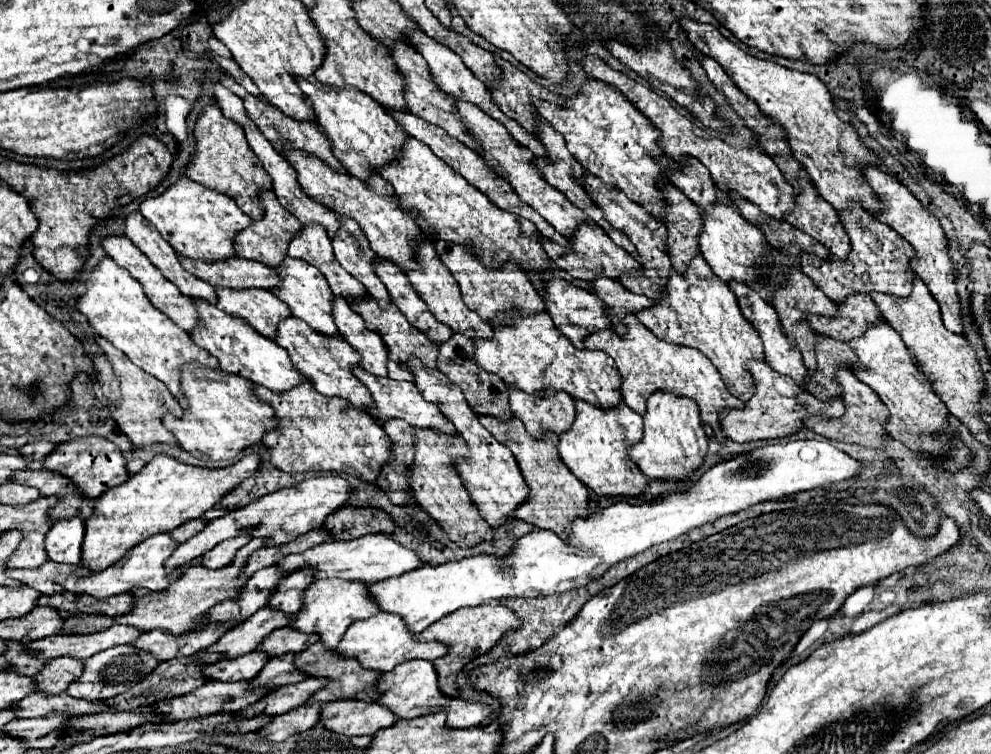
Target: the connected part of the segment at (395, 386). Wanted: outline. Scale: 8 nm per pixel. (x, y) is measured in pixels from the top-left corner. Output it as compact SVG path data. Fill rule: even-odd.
M359 364L351 368L353 376L367 386L367 390L373 396L373 404L367 406L367 412L375 418L375 422L383 424L389 418L401 418L411 426L421 426L421 428L443 428L443 432L455 432L453 424L443 416L443 412L439 410L439 406L435 402L427 402L423 400L421 392L415 388L413 382L399 382L399 380L391 380L387 376L375 376L367 370L363 370Z

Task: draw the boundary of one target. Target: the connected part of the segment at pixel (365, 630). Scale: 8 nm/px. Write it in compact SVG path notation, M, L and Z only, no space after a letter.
M379 612L367 620L353 622L349 630L345 632L343 640L337 646L337 652L341 656L351 656L361 662L363 668L369 670L379 670L379 672L389 672L397 664L413 660L413 658L425 658L425 660L437 660L449 652L447 644L441 642L417 642L407 628L407 622L399 614L391 612Z

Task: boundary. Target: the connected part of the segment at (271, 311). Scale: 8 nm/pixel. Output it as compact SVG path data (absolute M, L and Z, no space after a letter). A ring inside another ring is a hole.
M215 286L217 292L217 308L223 312L231 312L243 316L247 324L253 324L257 332L263 332L267 338L275 338L275 324L283 320L283 316L291 316L287 304L283 304L277 296L263 288L221 288Z

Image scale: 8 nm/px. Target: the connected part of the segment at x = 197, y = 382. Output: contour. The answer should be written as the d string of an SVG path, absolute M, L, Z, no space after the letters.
M199 362L183 364L181 370L181 392L187 406L183 416L163 416L163 426L173 432L177 442L193 456L209 456L211 460L229 460L247 446L259 444L263 432L275 426L273 408L251 392L251 382L229 374L221 368L209 368Z

